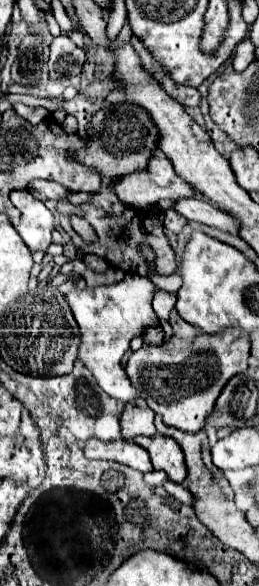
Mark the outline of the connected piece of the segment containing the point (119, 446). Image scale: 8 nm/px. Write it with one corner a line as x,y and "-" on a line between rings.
90,438
84,444
84,456
94,460
116,460
118,464
126,464
140,472
152,472
152,462
148,452
134,444
132,440
112,440
102,442
98,438

